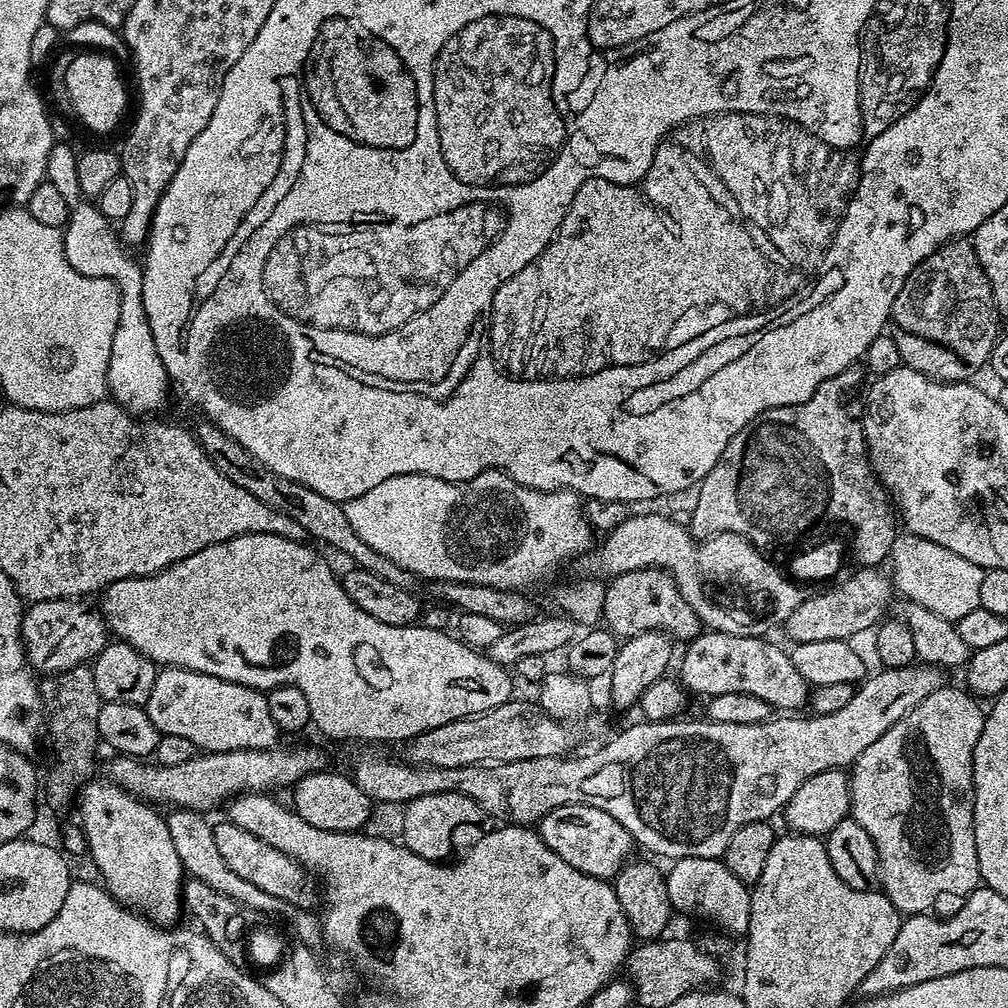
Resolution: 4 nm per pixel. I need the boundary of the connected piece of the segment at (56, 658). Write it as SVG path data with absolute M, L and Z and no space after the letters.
M65 598L62 600L47 600L37 604L28 604L23 609L20 618L20 637L24 643L24 655L33 671L36 674L55 674L65 672L71 668L78 668L87 665L95 660L96 655L101 652L110 642L108 625L104 617L95 607L92 608L80 598Z

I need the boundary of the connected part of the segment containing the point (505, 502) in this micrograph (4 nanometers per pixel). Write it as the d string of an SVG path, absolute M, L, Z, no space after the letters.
M489 470L478 474L472 480L463 480L455 484L446 482L442 478L433 476L423 476L422 474L398 474L394 478L386 478L386 482L378 482L374 490L366 490L353 500L343 501L346 519L353 527L358 538L366 542L371 550L376 550L378 554L392 559L398 566L412 571L421 581L435 582L438 580L449 580L450 582L464 582L466 584L477 584L478 586L488 586L490 588L510 588L513 590L523 589L523 584L528 584L531 580L540 580L551 568L559 566L563 560L568 560L571 556L583 557L585 553L593 547L594 529L588 522L584 514L584 504L581 497L571 490L557 490L555 492L539 492L533 488L522 486L514 478L510 478L502 470Z

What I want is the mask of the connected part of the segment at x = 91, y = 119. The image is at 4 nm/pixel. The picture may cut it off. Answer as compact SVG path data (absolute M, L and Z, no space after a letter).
M80 50L75 53L66 69L64 92L76 111L76 116L92 132L112 132L120 124L128 108L128 92L120 77L116 56L99 50Z

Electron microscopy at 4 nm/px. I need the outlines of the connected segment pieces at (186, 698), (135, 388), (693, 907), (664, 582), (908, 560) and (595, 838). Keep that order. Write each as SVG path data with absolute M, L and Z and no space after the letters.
M161 667L154 678L154 690L146 705L150 722L163 735L178 734L190 738L197 750L204 752L229 752L230 750L262 750L277 747L282 733L271 720L268 697L261 689L235 684L222 678L214 678L205 672L195 672L189 668Z
M58 142L53 145L47 162L47 181L61 191L69 208L68 222L62 234L64 253L70 266L84 277L106 277L113 279L119 287L119 320L111 347L110 366L107 368L108 389L116 403L123 405L132 415L150 416L159 413L156 411L165 404L170 381L154 343L145 303L142 302L143 267L126 252L128 250L117 229L106 219L103 211L97 205L95 207L93 201L80 198L77 155L76 150Z
M684 856L681 860L675 861L671 865L672 869L667 869L666 879L668 882L668 893L674 898L684 896L684 908L688 912L693 912L696 916L705 916L708 920L716 920L717 929L725 933L732 932L747 933L748 923L750 922L750 906L752 905L752 894L749 885L742 883L725 866L723 859L711 856L702 858L701 856Z
M643 568L611 577L604 590L602 620L607 631L617 638L637 636L643 632L662 632L673 641L687 642L702 631L698 614L690 602L686 602L671 574L660 568Z
M911 534L897 535L890 557L890 575L894 588L905 597L905 601L925 607L934 614L950 621L961 620L970 610L980 607L980 591L985 569L974 562L966 562L962 554L954 554L954 550L946 550L946 546L938 546L938 542L930 542L926 538L918 538Z
M567 804L550 810L550 814L546 814L539 820L538 831L546 842L546 846L559 854L562 862L574 866L574 870L587 876L615 877L616 873L629 863L630 857L633 855L631 852L632 848L634 849L634 841L632 835L626 830L626 826L622 826L622 822L618 822L618 818L610 818L610 814L606 814L606 810L598 810L589 804Z

